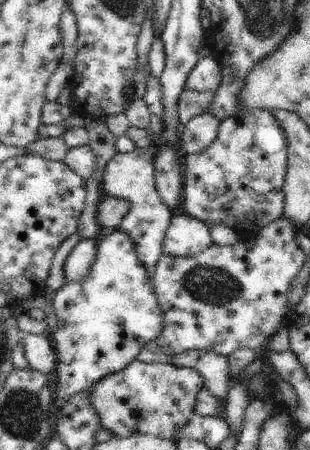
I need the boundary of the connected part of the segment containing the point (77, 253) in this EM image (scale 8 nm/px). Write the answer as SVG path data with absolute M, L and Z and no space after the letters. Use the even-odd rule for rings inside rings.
M84 238L66 258L63 265L65 282L84 281L92 269L92 263L98 253L99 239Z

